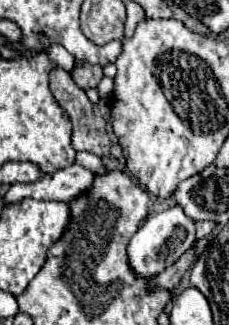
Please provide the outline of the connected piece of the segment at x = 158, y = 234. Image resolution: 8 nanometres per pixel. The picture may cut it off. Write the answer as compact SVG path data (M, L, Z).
M172 206L160 214L152 214L144 220L144 224L138 228L138 232L132 236L132 240L128 244L130 270L138 278L150 280L156 274L160 274L162 270L166 270L166 266L170 266L170 262L176 262L186 250L190 250L194 246L194 242L196 242L194 220L190 220L180 206Z

